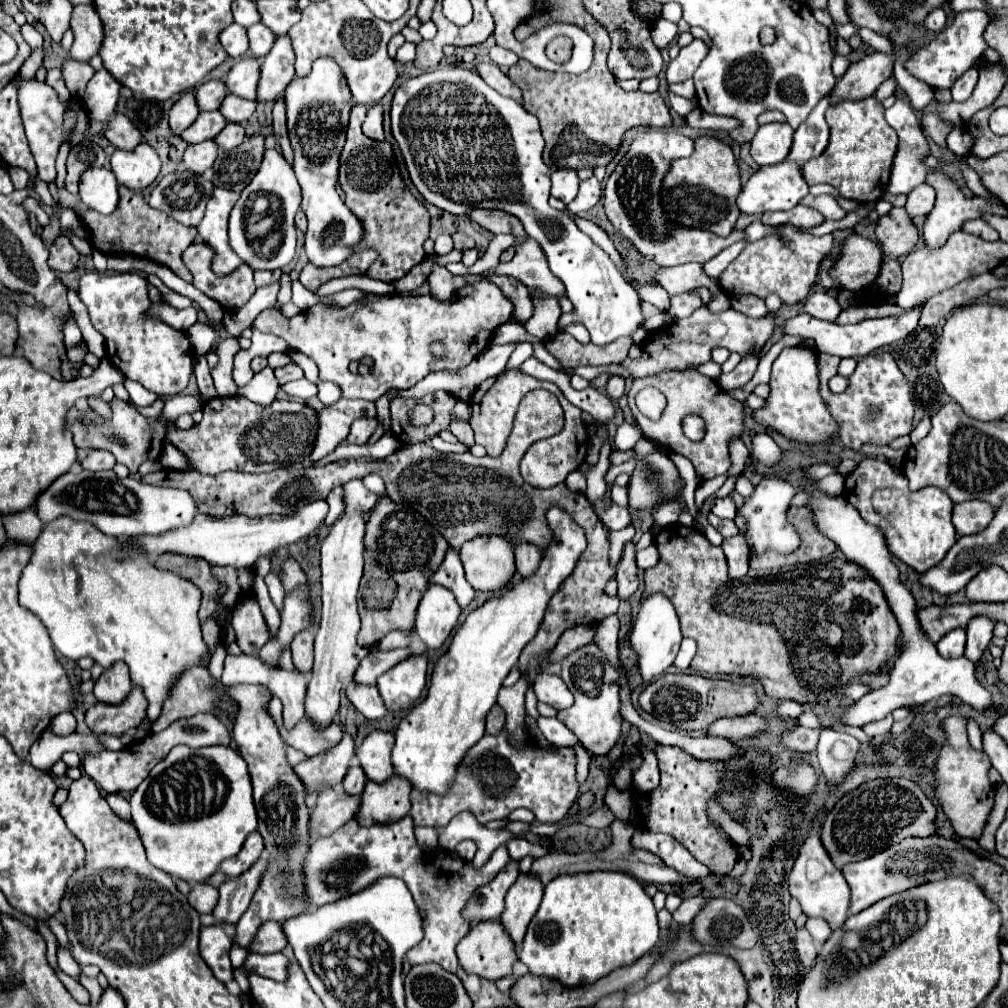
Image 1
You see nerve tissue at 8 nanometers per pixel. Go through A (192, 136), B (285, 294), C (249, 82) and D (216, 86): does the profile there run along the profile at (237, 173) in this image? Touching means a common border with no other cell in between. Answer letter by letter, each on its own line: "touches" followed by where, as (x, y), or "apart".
A: apart
B: apart
C: apart
D: apart

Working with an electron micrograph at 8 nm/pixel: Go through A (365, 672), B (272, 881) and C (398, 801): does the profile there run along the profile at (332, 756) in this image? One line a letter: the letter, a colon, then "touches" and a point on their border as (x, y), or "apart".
A: apart
B: touches (300, 778)
C: apart

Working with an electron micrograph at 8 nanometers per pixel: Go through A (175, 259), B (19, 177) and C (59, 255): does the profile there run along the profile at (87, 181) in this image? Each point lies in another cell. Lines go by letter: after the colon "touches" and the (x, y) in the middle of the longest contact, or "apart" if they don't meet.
A: touches (116, 207)
B: apart
C: apart

